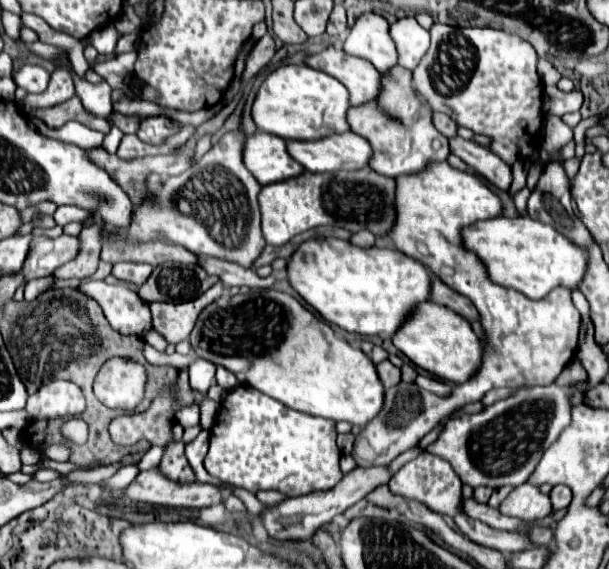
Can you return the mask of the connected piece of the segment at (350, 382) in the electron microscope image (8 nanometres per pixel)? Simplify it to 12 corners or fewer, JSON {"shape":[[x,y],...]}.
{"shape":[[224,294],[192,350],[284,406],[360,428],[376,366],[296,298]]}

